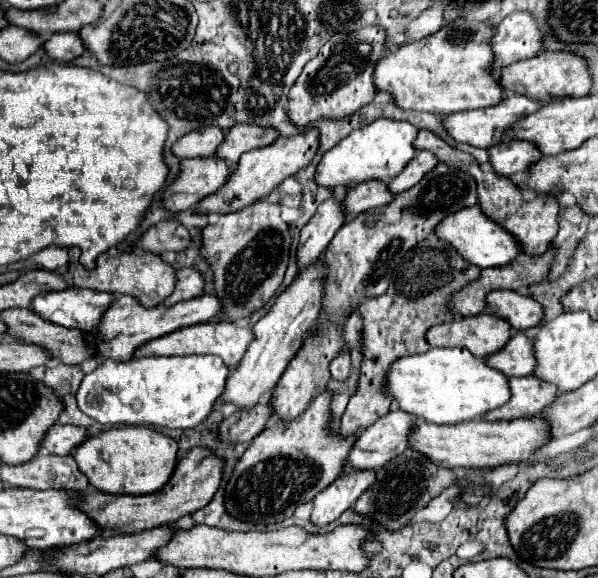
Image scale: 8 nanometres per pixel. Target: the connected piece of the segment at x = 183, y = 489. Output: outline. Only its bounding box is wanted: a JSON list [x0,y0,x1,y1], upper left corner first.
[79,446,225,536]

